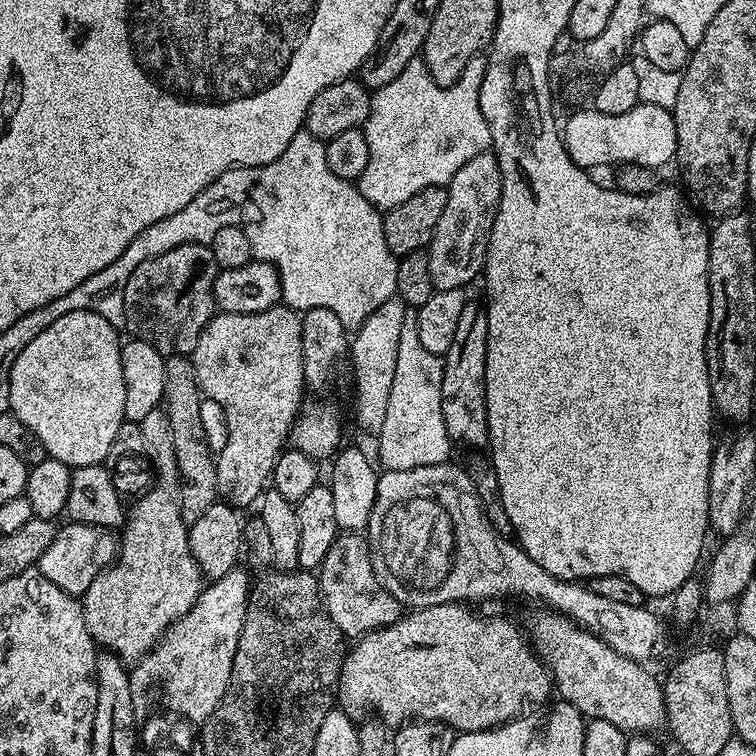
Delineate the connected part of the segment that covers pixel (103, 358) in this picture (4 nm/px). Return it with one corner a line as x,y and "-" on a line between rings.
74,310
46,326
46,330
14,358
9,409
34,430
51,459
71,469
103,464
118,430
126,423
120,335
106,318
90,310

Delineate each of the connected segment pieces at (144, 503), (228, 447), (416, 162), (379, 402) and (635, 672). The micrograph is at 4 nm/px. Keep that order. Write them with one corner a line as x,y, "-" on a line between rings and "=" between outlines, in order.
159,407
150,410
150,414
146,414
146,418
142,418
138,423
142,430
142,439
146,441
146,454
150,454
150,462
156,471
156,480
151,488
133,503
136,505
127,509
122,535
118,540
118,555
112,567
100,572
98,578
90,582
82,597
86,630
90,630
92,639
101,649
112,652
125,662
138,661
147,652
151,652
156,647
156,641
164,635
164,631
185,616
206,587
206,577
201,572
198,562
194,562
194,554
190,550
190,526
182,518
182,481
178,470
178,458
174,454
170,418
167,411
=
287,306
267,308
261,312
220,312
212,317
212,321
202,330
198,338
198,346
190,353
190,359
196,371
196,382
200,386
201,393
212,400
218,398
236,398
237,406
230,410
232,422
228,432
228,440
221,452
215,457
216,461
216,490
227,503
237,510
244,510
247,504
255,505
260,497
264,495
272,479
272,471
278,462
280,453
285,451
290,440
292,424
300,414
300,409
305,403
306,385
304,383
304,363
302,362
302,326
300,325
301,313
=
480,53
466,64
458,82
450,87
442,87
434,82
423,59
417,58
411,60
393,82
373,91
370,114
363,127
367,146
370,147
370,157
365,170
356,181
359,192
368,202
385,212
394,206
400,206
422,189
447,187
454,174
466,162
491,147
490,128
488,120
482,115
480,102
487,65
487,57
=
399,299
387,300
378,310
374,310
374,314
364,324
357,328
350,342
350,370
352,368
354,372
356,388
354,396
356,420
362,429
371,434
380,431
386,417
404,314
405,305
401,304
=
536,610
522,623
535,653
552,673
559,699
572,704
581,716
605,719
627,734
652,734
655,728
663,729
664,686
654,673
639,660
626,658
585,628
560,612

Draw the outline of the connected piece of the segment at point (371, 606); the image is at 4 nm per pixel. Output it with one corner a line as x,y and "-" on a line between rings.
346,532
337,535
334,546
326,550
326,558
320,563
320,597
324,599
324,609
330,614
334,626
338,626
345,637
359,638
400,619
402,605
396,601
394,594
384,589
374,574
367,539
363,535
355,536
352,532

